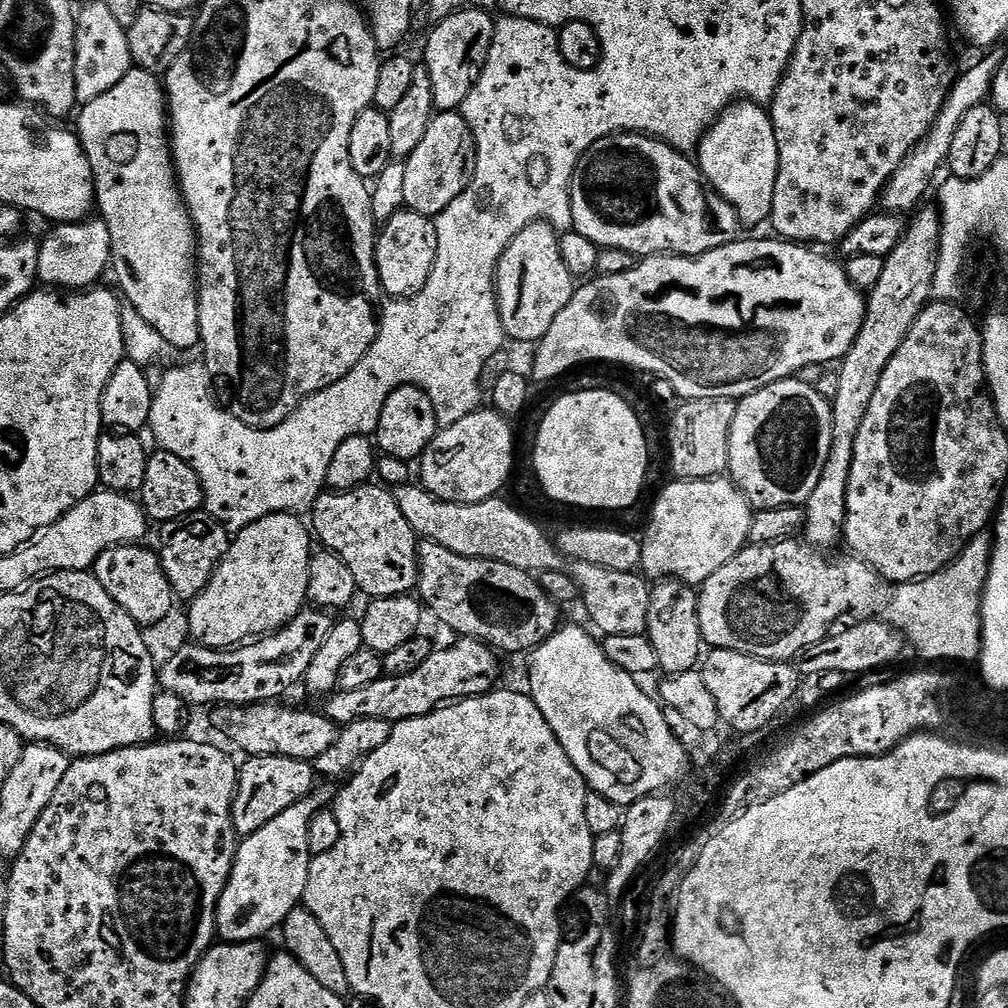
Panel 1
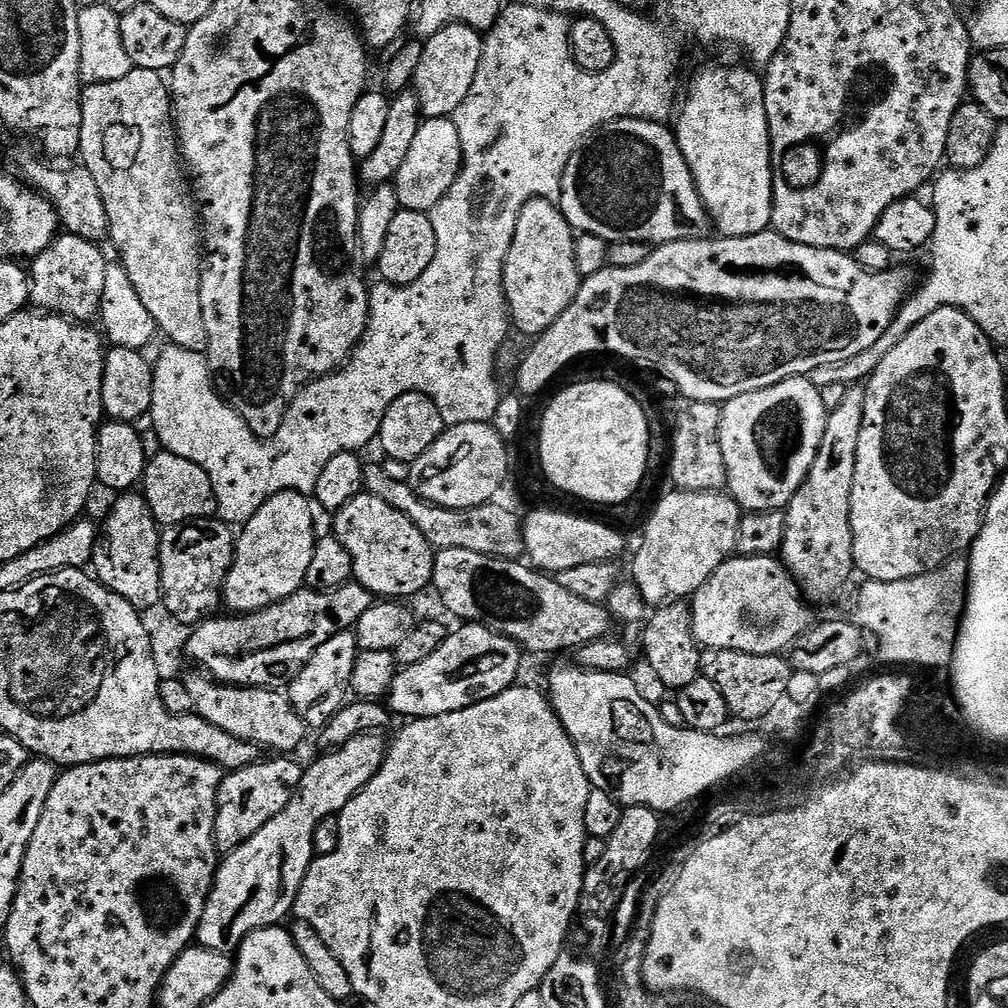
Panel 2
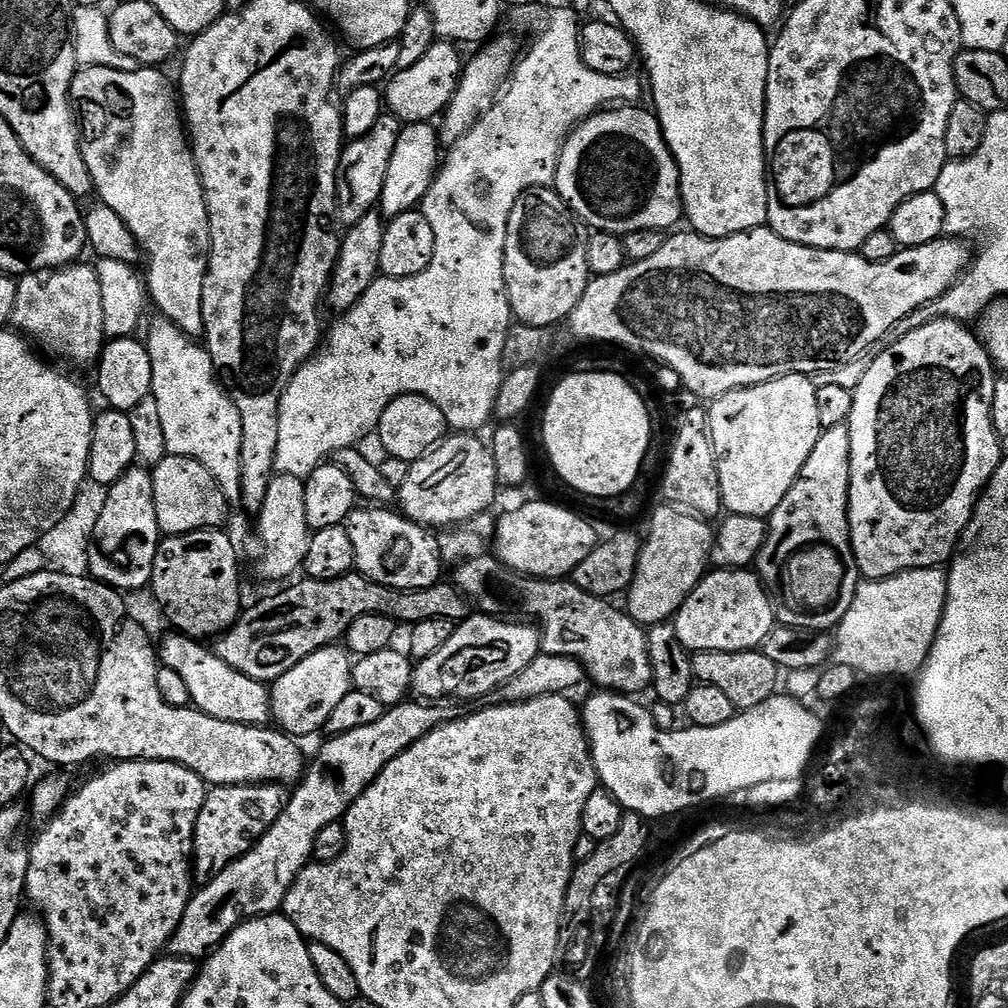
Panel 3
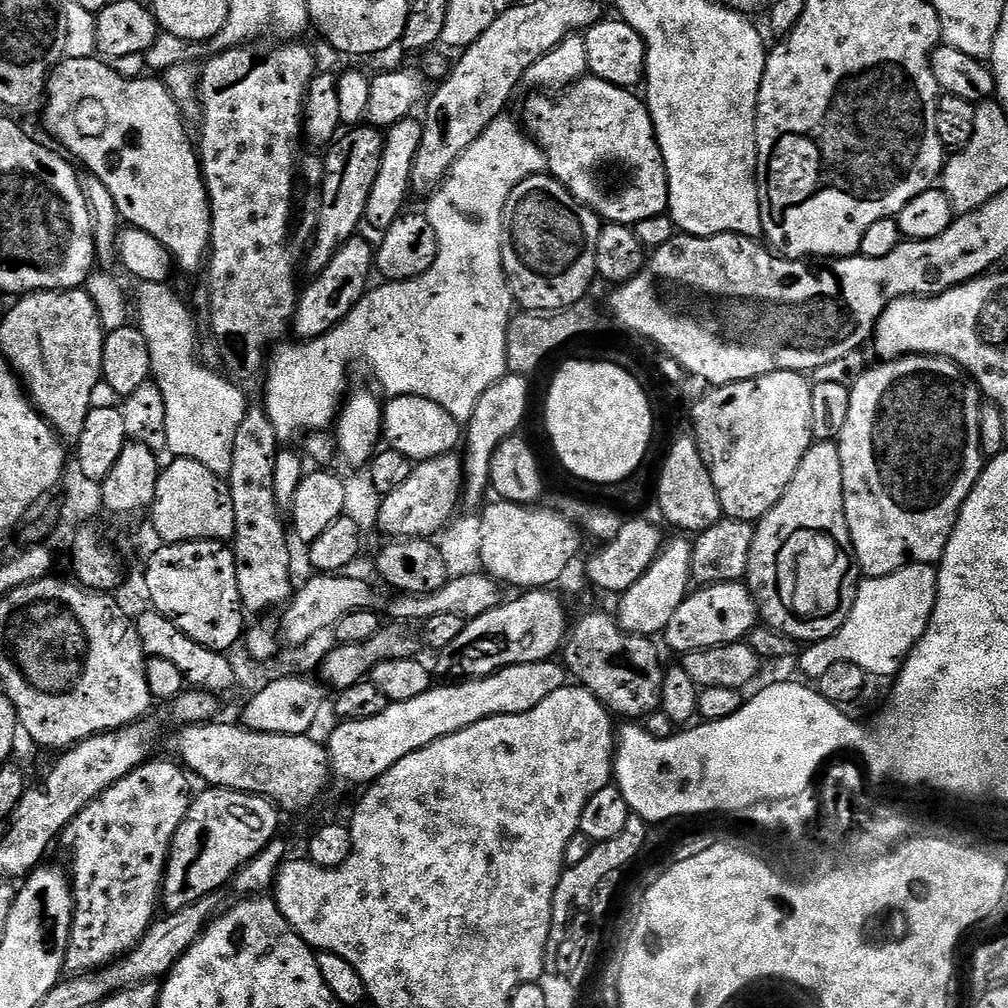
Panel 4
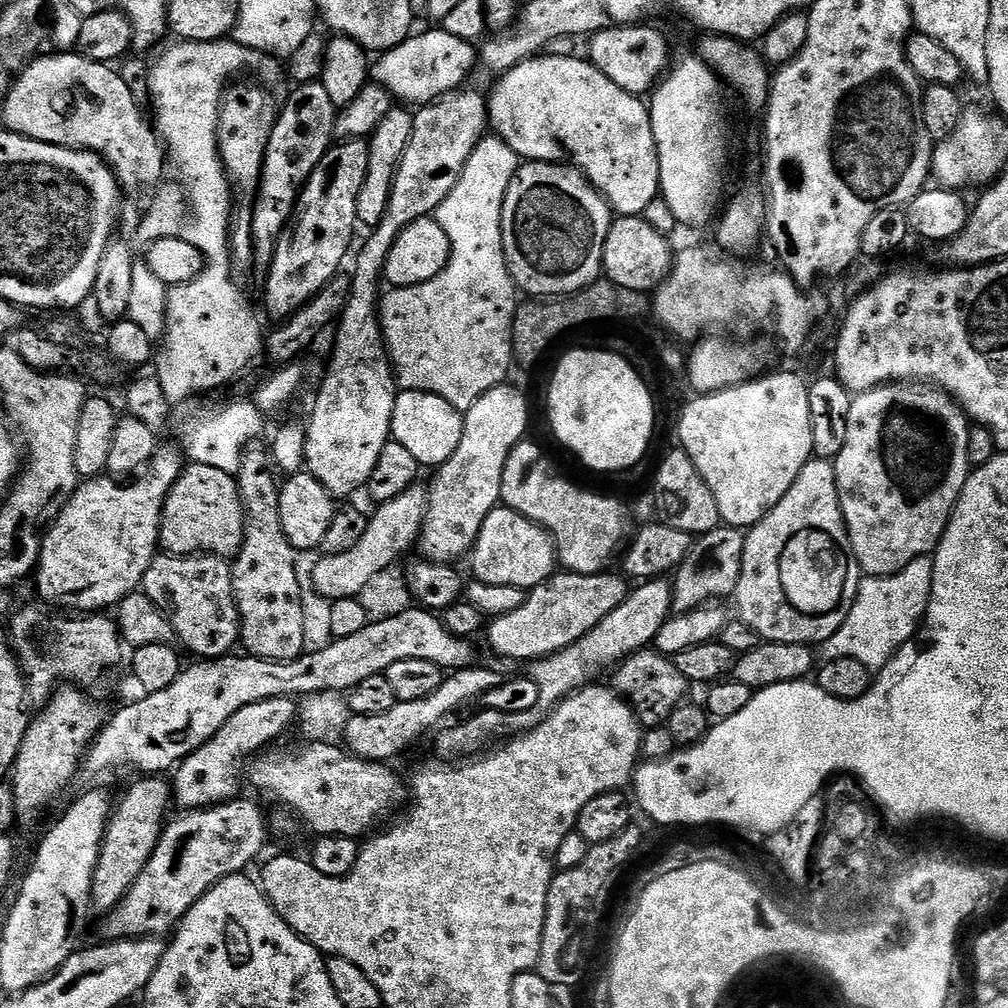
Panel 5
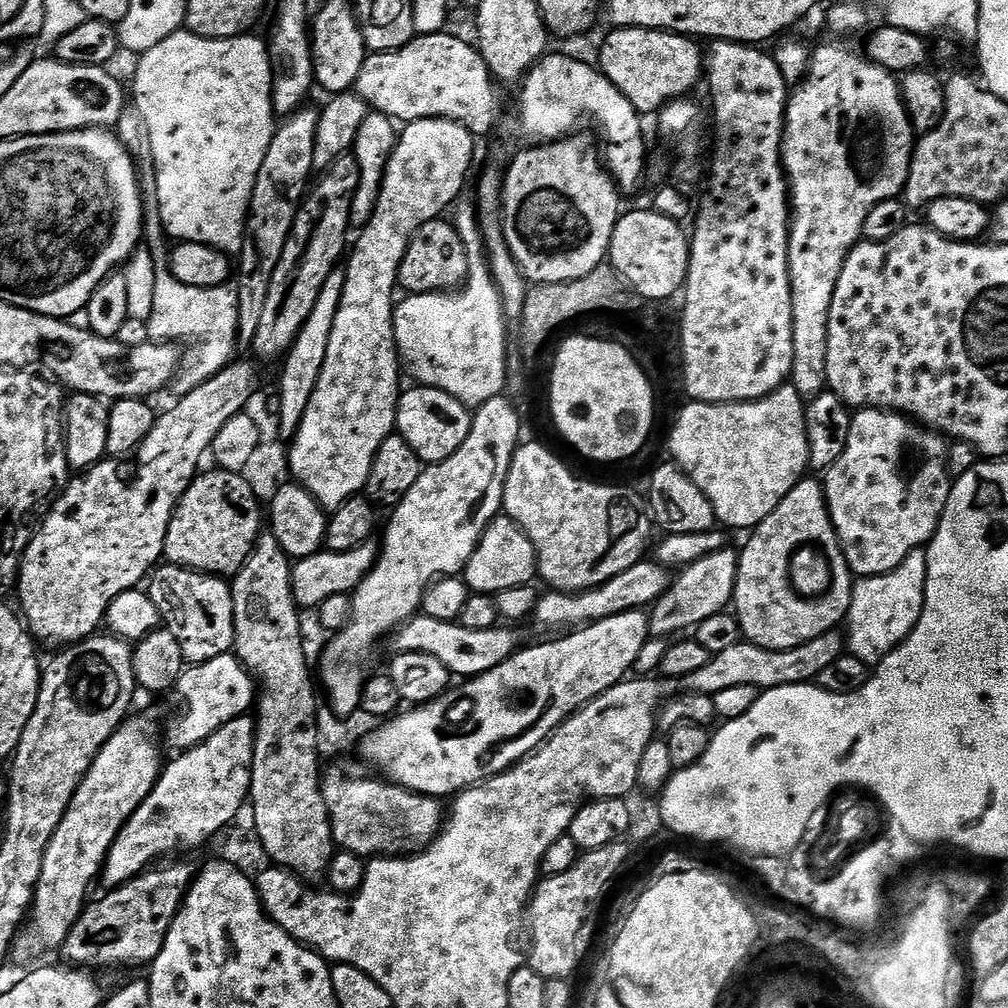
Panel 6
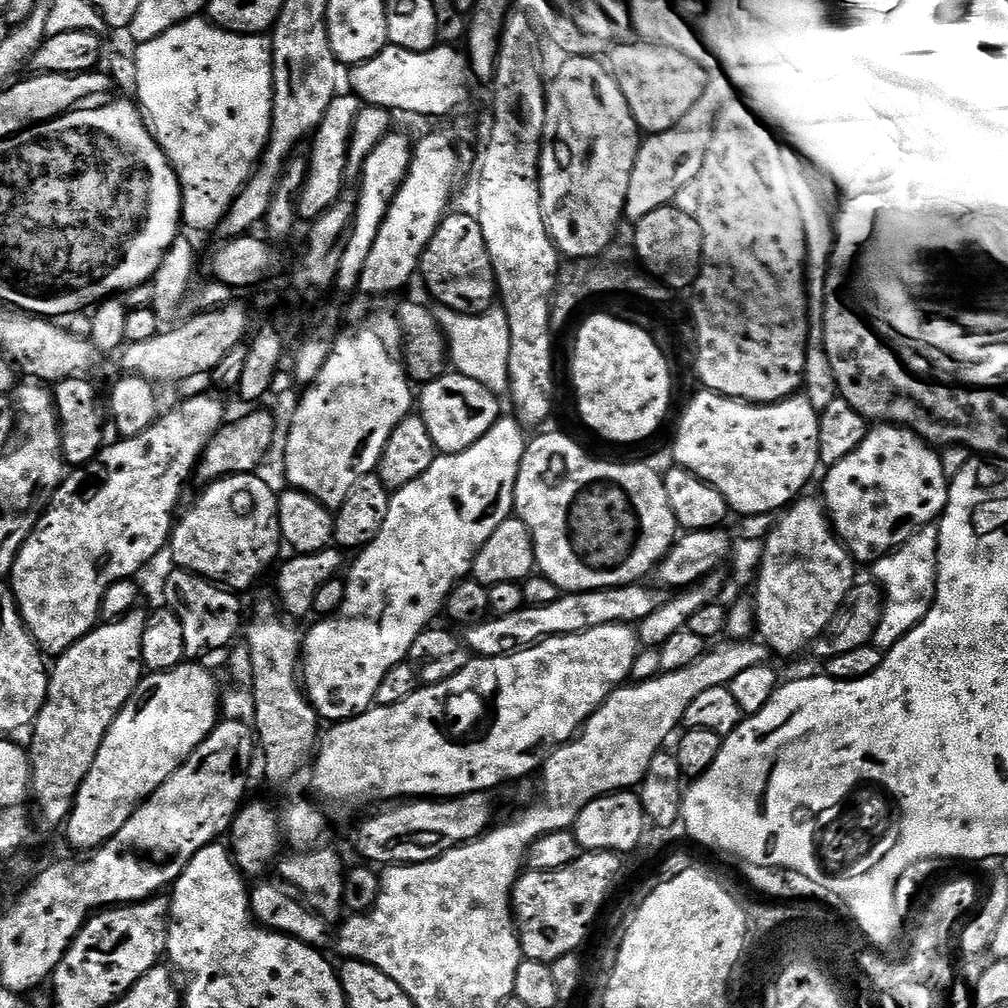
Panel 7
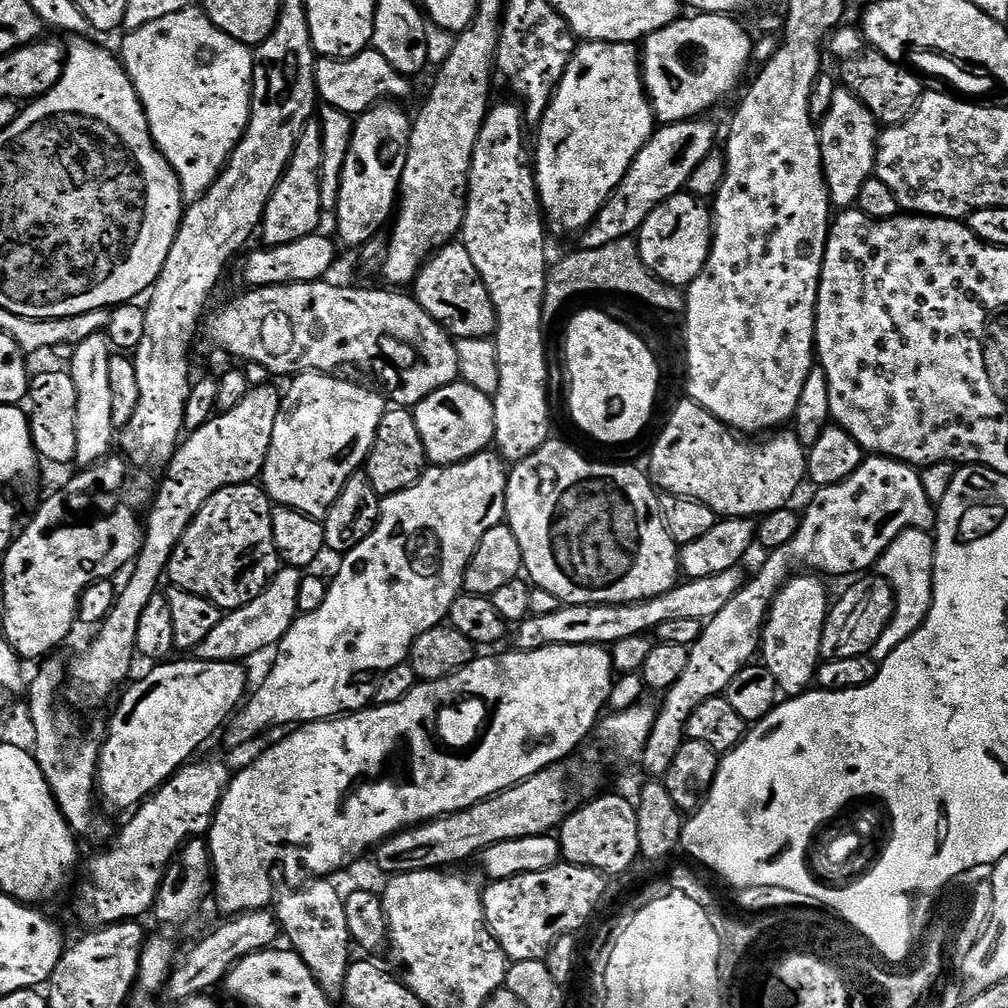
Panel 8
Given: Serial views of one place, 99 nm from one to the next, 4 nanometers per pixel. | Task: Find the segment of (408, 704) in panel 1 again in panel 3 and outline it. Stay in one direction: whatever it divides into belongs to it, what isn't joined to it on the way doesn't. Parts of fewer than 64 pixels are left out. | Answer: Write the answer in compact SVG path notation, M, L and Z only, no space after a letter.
M483 614L469 615L467 620L459 621L450 634L450 642L442 646L442 650L430 654L430 658L419 661L415 665L416 673L412 679L412 692L424 702L456 702L452 700L480 700L483 696L495 693L514 674L526 670L530 662L540 655L540 629L528 622L513 622L508 618L497 618Z

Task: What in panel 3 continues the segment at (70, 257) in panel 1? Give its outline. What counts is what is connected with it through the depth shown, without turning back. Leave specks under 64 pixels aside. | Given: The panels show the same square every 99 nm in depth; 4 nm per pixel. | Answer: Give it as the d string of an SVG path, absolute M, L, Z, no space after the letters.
M77 262L64 268L50 268L46 272L29 272L19 277L14 298L11 327L23 334L29 341L41 344L48 352L56 356L65 356L72 364L95 365L104 351L106 337L102 322L102 285L91 263Z

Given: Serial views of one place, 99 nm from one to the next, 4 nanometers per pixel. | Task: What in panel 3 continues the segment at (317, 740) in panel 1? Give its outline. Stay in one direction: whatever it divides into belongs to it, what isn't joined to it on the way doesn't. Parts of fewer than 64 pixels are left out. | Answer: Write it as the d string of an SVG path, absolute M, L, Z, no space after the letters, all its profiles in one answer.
M173 631L159 641L158 660L163 667L174 670L185 680L186 690L190 690L192 699L191 707L206 713L210 718L246 726L264 726L272 720L272 693L269 685L234 670L230 662L222 662L220 655L207 643Z

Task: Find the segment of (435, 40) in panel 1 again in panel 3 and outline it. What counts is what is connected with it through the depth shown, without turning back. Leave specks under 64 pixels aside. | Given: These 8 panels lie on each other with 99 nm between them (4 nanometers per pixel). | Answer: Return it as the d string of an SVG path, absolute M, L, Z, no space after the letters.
M452 42L434 43L418 62L414 62L414 66L399 69L387 81L388 89L385 87L382 92L386 108L399 118L401 125L427 124L443 113L460 81L462 59L459 51L461 49Z

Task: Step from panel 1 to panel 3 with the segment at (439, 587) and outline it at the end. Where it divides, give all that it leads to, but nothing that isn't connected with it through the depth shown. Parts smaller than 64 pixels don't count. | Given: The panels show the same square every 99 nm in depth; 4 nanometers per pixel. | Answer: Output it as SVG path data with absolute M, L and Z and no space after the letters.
M485 554L470 558L455 569L454 583L481 613L497 618L527 618L540 629L540 647L546 654L569 656L583 666L589 681L593 680L600 690L611 690L621 694L640 694L652 687L652 663L647 631L623 607L615 608L611 599L596 597L587 593L571 579L537 580L535 576L524 576L512 568L507 568L495 555Z

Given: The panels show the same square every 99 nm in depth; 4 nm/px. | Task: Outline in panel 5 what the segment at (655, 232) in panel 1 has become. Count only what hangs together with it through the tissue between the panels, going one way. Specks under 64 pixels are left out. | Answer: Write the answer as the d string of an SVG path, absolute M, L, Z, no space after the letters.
M541 54L533 56L532 59L522 62L508 72L503 73L497 79L500 81L493 86L492 93L489 91L486 96L488 101L488 128L491 129L495 136L502 138L502 142L506 142L509 152L518 154L521 161L539 162L541 164L563 164L567 162L571 167L580 169L580 173L595 186L597 192L603 196L604 201L608 203L613 213L620 216L643 217L644 211L650 205L650 202L654 202L656 197L660 196L660 167L656 157L654 130L648 113L649 105L641 97L622 90L622 86L614 86L614 82L610 82L610 78L606 78L606 74L602 74L602 70L598 70L592 65L591 59L583 58L584 60L579 60L578 57L579 55L576 54L571 56Z

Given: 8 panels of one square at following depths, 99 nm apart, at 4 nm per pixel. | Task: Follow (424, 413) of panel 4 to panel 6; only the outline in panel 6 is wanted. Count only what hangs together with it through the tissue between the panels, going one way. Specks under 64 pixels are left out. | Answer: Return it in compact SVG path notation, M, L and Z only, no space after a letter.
M412 386L412 389L401 391L400 404L396 408L395 431L406 442L410 442L410 450L418 454L425 465L441 464L466 438L472 429L474 412L468 405L458 402L450 394L437 388Z

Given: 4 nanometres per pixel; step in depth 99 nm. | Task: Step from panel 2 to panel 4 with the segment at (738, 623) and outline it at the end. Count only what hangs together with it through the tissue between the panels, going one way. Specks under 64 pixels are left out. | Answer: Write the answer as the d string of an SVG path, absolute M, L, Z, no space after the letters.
M735 580L721 584L705 584L697 587L682 602L682 606L674 610L674 618L670 618L670 622L664 628L662 640L677 654L710 650L714 646L741 643L757 624L756 600L747 583Z

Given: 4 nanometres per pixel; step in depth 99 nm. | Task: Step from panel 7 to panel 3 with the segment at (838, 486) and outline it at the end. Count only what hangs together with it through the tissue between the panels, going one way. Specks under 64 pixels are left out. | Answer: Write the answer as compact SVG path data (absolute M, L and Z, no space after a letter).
M936 318L929 324L917 323L912 331L893 339L892 345L885 352L876 352L872 358L870 370L866 370L862 382L854 389L852 397L854 406L848 419L850 434L850 490L848 491L848 525L856 564L860 568L864 580L885 580L897 576L900 572L909 572L915 568L934 568L944 566L956 555L960 541L964 539L964 531L970 526L972 516L976 512L976 503L980 494L988 487L992 476L998 470L1002 459L1000 444L1002 437L994 430L992 421L992 403L994 402L994 386L998 379L997 369L992 363L990 354L984 349L979 335L972 332L967 323L955 318Z

